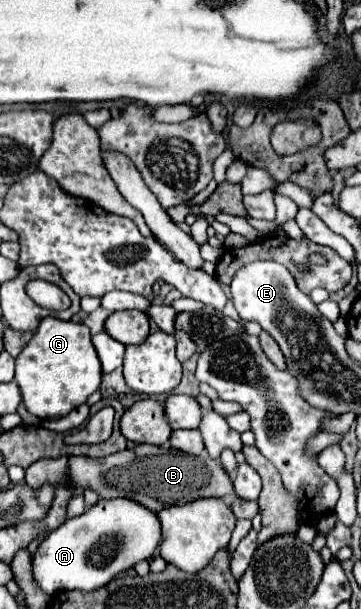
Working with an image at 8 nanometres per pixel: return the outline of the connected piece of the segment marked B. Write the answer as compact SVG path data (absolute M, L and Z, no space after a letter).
M134 444L124 452L108 458L72 456L68 458L70 478L76 490L94 488L100 498L132 498L152 512L160 512L172 504L188 504L198 498L224 498L234 494L230 474L210 456L190 456L170 446Z

